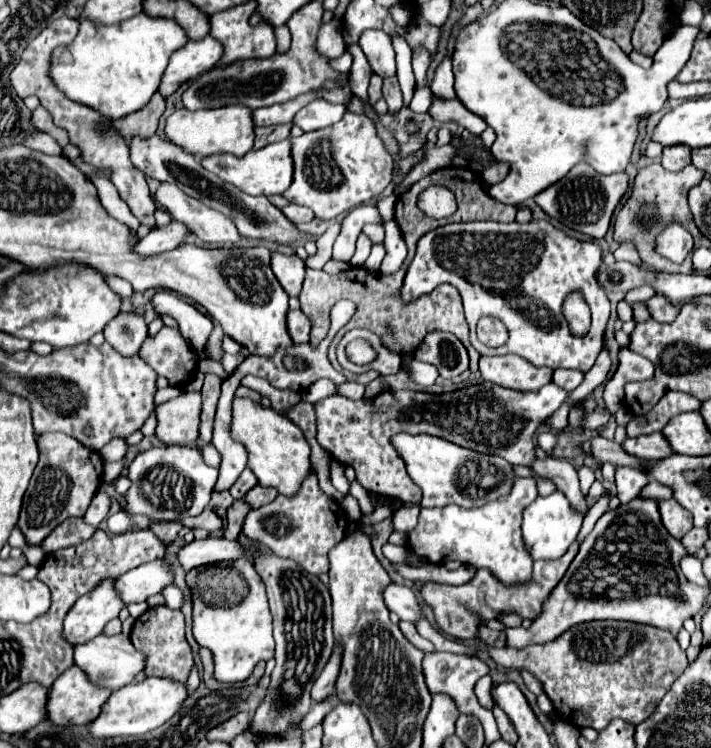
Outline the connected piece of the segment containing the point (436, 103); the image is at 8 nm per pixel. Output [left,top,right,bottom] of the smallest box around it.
[429,96,487,136]

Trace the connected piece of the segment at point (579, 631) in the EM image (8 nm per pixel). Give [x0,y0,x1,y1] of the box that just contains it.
[489,620,687,730]

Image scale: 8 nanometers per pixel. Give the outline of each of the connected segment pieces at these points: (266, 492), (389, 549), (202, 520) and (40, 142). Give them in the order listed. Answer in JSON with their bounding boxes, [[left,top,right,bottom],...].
[[245,484,277,508],[383,544,405,562],[180,508,221,530],[25,134,63,156]]

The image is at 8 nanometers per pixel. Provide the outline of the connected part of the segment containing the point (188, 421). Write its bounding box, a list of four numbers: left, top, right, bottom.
[155,392,201,446]

